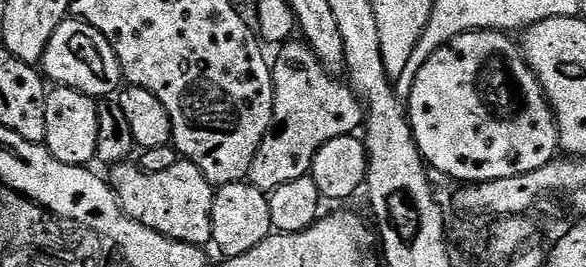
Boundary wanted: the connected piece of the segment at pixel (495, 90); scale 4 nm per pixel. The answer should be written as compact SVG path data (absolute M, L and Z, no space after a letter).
M463 32L458 38L454 38L449 44L441 46L437 52L430 54L426 66L418 70L414 86L410 90L410 98L406 102L408 121L412 123L412 133L416 139L416 145L420 155L424 157L425 164L433 173L441 172L444 176L449 176L456 182L467 182L470 184L481 184L487 180L497 180L498 178L514 178L514 174L530 174L530 170L538 170L546 166L552 160L557 159L560 147L560 128L556 124L556 116L552 113L552 108L548 104L548 99L544 97L542 86L538 78L532 73L532 68L527 60L519 43L512 41L511 35L502 32Z

